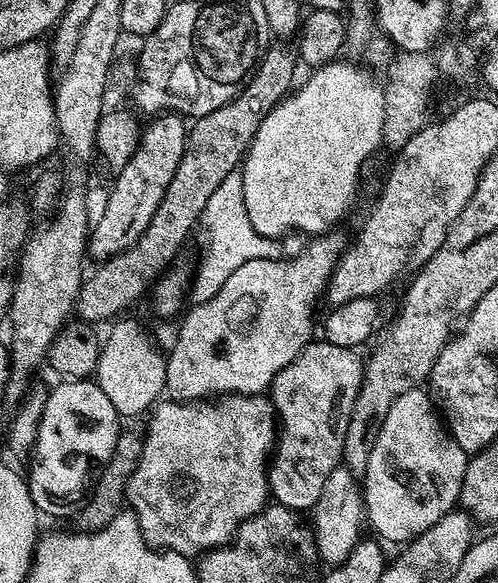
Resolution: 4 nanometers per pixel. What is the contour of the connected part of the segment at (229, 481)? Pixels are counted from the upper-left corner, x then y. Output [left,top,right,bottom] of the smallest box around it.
[125,394,277,556]

